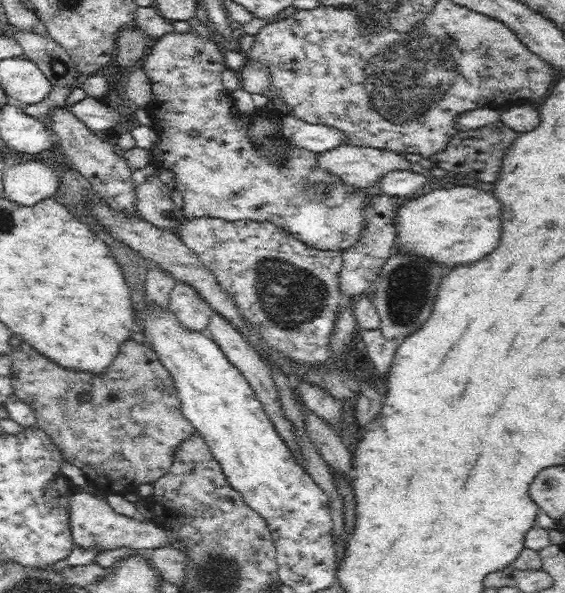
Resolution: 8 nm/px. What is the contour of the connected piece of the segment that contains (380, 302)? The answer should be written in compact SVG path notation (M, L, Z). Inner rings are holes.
M397 251L391 253L391 257L381 269L373 300L385 338L403 341L410 334L421 329L421 325L425 325L425 321L433 311L433 303L435 303L435 295L441 285L441 279L443 279L441 265L419 255L407 255L405 252ZM419 275L421 275L421 281L419 281Z

